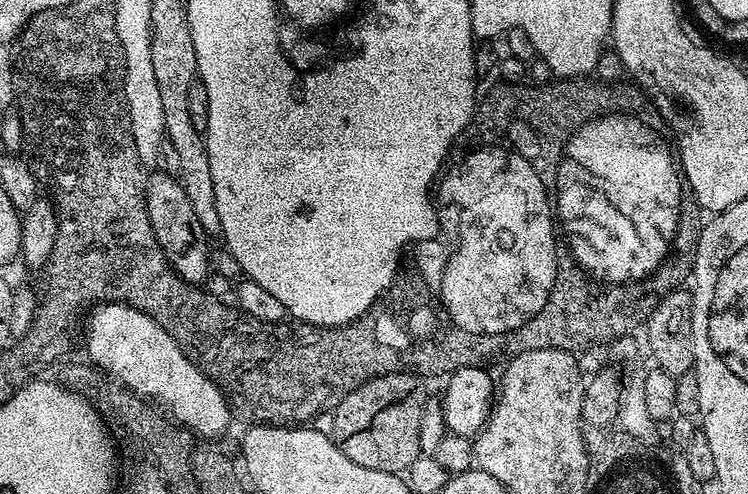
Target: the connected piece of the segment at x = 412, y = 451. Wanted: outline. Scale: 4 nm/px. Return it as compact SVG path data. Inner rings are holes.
M387 374L375 376L364 383L359 384L347 398L354 400L374 400L374 398L386 398L386 402L380 402L380 406L370 406L370 402L350 402L345 399L335 409L334 422L346 422L350 428L360 424L360 428L350 436L348 442L344 442L340 449L350 462L358 462L358 466L366 466L370 470L382 470L383 472L403 473L411 468L412 463L421 455L419 446L419 426L423 422L426 394L421 377L416 374ZM390 394L398 394L394 404L388 404Z

